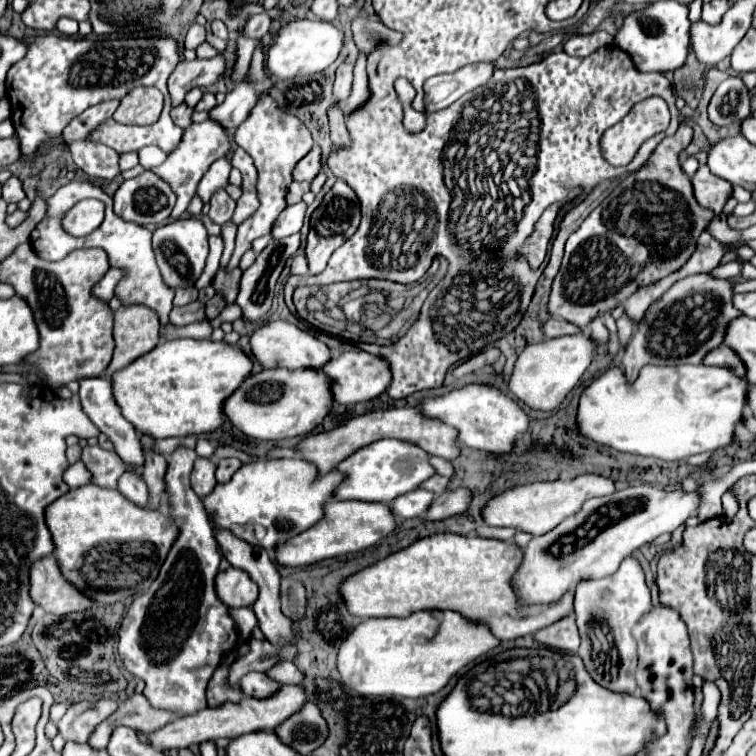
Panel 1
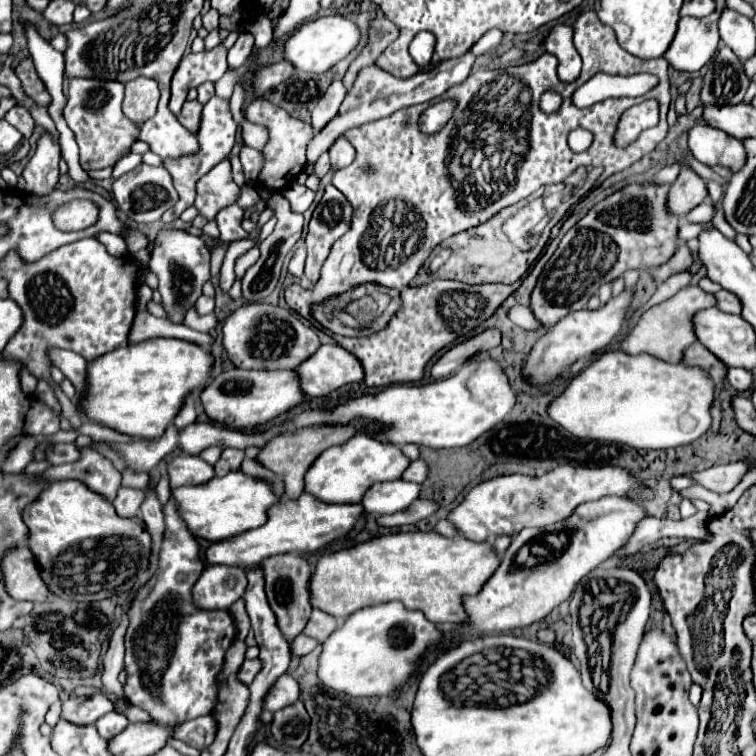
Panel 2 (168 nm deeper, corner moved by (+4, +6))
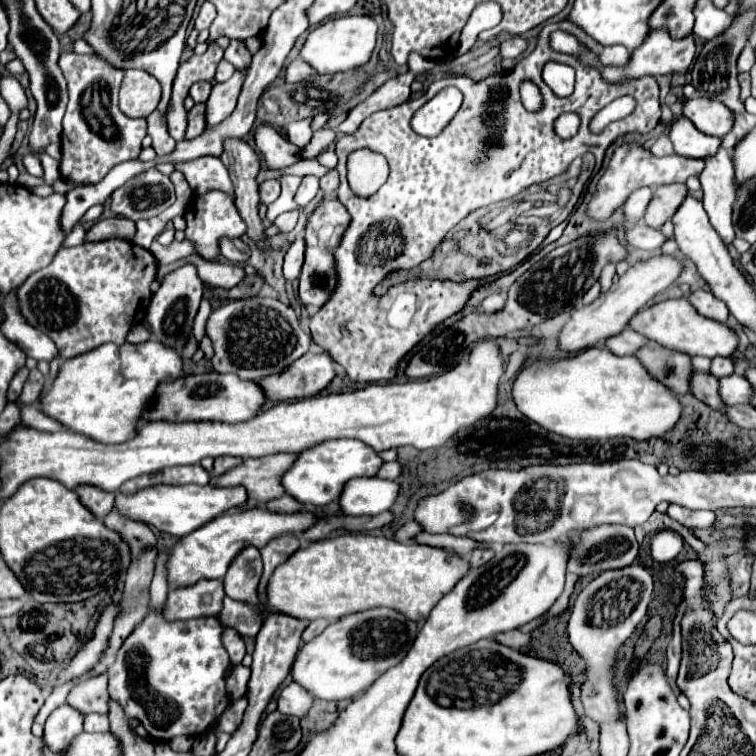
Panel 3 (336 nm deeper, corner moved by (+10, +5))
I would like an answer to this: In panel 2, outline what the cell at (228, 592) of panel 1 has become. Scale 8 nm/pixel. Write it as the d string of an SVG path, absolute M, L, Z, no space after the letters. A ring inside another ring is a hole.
M230 565L206 567L192 587L192 599L198 609L228 611L234 601L246 591L246 571Z

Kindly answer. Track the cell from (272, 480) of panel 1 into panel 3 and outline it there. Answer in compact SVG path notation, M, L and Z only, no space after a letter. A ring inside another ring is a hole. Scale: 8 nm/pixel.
M212 484L206 486L150 486L144 490L138 490L132 496L116 494L116 508L134 520L142 520L160 532L168 532L174 536L190 534L192 530L198 530L206 522L212 522L220 514L230 512L232 508L240 508L248 502L248 492L242 486L230 486L230 488L218 488Z

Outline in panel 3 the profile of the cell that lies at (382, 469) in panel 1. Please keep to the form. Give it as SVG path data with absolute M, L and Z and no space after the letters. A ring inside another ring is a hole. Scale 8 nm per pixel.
M328 440L314 448L302 450L292 468L284 474L282 486L290 496L294 496L302 504L310 506L326 506L340 498L344 486L352 478L360 476L376 476L382 468L384 460L364 442L360 440Z

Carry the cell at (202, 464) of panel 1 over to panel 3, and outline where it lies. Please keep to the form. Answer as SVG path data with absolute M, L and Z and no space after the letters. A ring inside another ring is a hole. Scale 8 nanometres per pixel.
M174 466L174 468L164 468L156 474L142 474L136 476L128 482L124 482L124 486L120 486L122 494L134 494L136 490L144 488L144 486L158 486L158 484L208 484L210 482L210 474L200 466Z

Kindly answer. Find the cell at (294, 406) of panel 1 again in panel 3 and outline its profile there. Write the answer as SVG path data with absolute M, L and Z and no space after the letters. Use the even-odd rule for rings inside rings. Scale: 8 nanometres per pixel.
M192 374L188 378L178 378L170 384L160 384L156 402L144 414L146 420L170 420L170 422L186 422L186 420L216 420L216 422L248 422L252 420L266 402L264 390L254 380L236 378L236 374Z

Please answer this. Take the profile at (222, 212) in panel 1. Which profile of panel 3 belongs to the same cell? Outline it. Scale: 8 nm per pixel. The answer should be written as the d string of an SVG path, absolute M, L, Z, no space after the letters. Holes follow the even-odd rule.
M224 238L224 242L220 242L220 254L232 262L246 262L250 248L240 238Z

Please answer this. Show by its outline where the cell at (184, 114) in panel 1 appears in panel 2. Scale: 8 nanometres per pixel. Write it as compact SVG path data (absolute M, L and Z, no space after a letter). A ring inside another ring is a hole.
M186 101L186 105L182 107L182 113L178 115L178 121L190 133L196 133L198 127L200 127L200 115L202 115L202 103L198 103L198 101Z

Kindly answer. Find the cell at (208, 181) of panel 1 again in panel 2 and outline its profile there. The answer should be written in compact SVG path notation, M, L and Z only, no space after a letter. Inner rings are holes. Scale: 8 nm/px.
M220 161L210 173L206 173L196 185L194 207L206 221L214 221L216 213L238 201L240 187L234 185L230 173L230 161Z

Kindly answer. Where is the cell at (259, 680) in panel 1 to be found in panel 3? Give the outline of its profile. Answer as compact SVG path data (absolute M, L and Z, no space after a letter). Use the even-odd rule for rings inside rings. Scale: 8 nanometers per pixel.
M296 682L284 686L278 694L278 712L288 716L306 716L312 706L312 696Z

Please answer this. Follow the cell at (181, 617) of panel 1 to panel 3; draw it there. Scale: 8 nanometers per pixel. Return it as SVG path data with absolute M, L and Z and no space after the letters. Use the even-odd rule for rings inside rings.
M158 608L144 616L144 622L132 630L118 650L116 662L108 670L110 696L122 704L128 718L140 720L156 742L168 742L176 736L202 736L230 702L224 688L228 668L230 658L222 646L222 624L217 616L170 622Z

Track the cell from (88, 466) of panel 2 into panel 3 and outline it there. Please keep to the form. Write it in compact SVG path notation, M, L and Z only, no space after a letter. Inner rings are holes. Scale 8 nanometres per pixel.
M78 486L76 494L80 496L82 504L88 506L88 510L92 510L92 514L100 520L114 508L114 492L100 490L96 486Z

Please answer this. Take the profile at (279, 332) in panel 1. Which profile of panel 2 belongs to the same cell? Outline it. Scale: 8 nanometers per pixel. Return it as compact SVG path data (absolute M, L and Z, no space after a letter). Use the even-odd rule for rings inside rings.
M246 303L232 311L222 327L222 345L228 353L230 361L238 369L296 369L302 361L306 361L318 347L318 335L314 329L306 327L296 313L290 309L270 305L270 303Z

